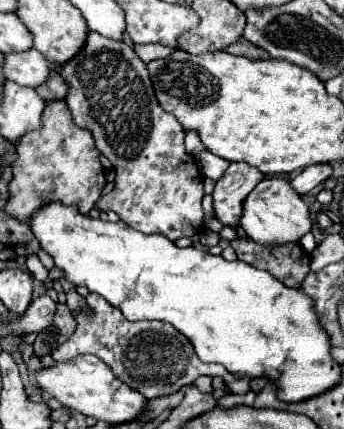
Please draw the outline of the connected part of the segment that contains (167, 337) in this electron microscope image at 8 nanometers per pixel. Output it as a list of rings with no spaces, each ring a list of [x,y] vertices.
[[[90,293],[86,297],[86,303],[94,311],[94,315],[88,317],[82,313],[74,313],[78,327],[66,343],[62,343],[56,351],[52,351],[54,361],[68,361],[76,357],[78,353],[92,353],[100,357],[122,383],[146,395],[146,399],[174,393],[194,383],[200,375],[212,375],[212,377],[220,375],[234,393],[248,391],[250,387],[248,377],[236,377],[234,373],[228,373],[220,365],[202,365],[198,357],[194,355],[192,343],[172,325],[164,321],[128,321],[120,313],[120,309],[116,309],[114,305],[108,305],[108,301],[104,301],[104,297],[96,293]]]

